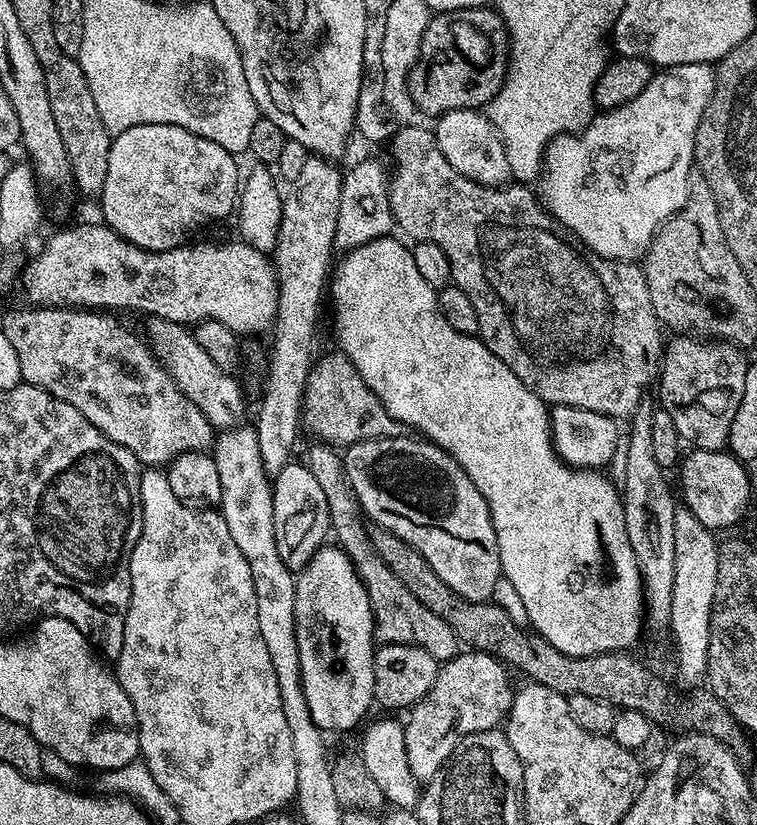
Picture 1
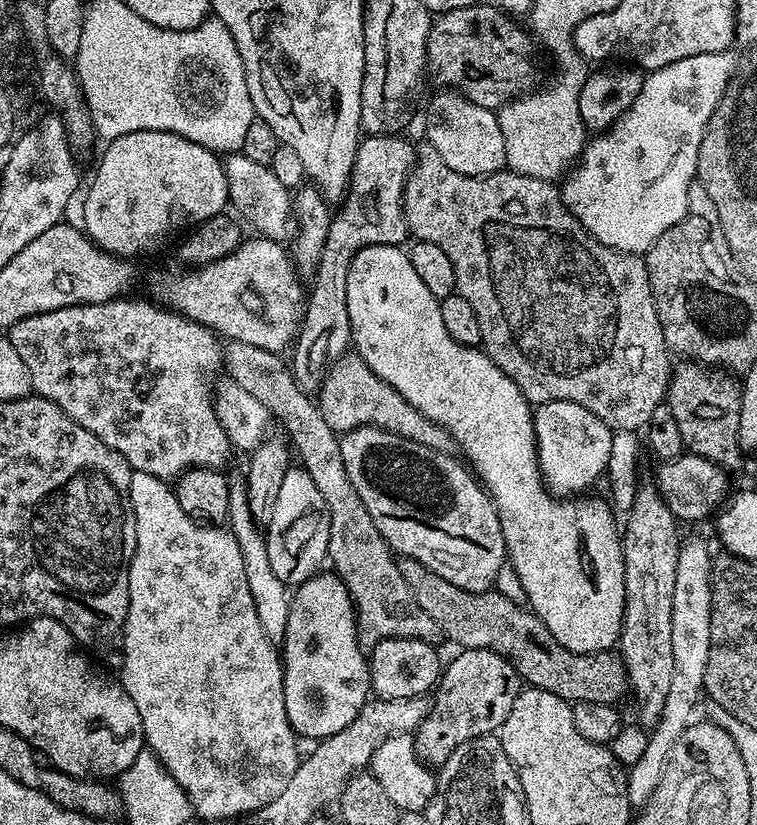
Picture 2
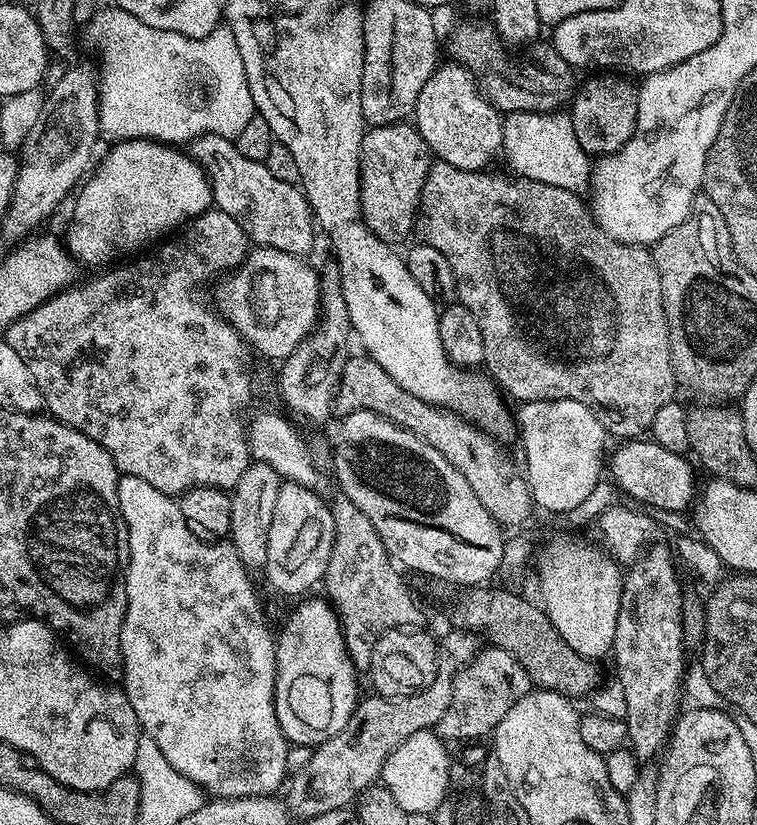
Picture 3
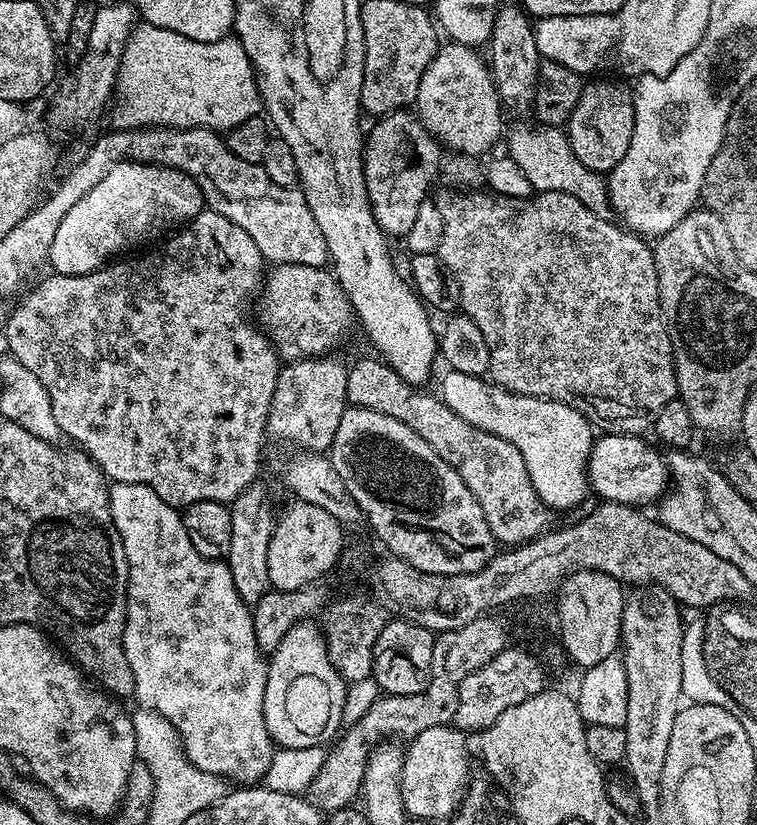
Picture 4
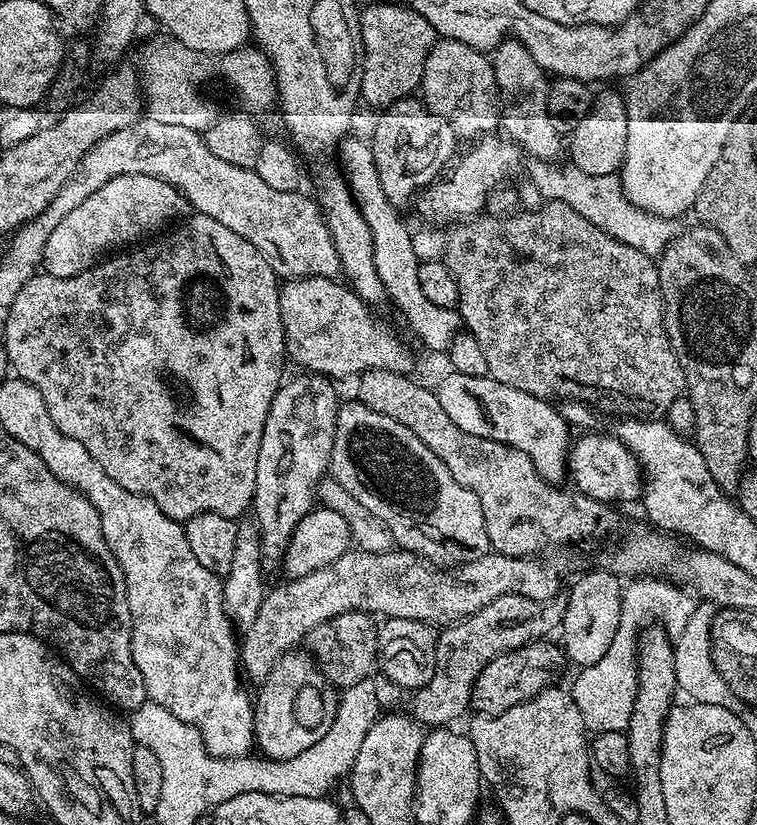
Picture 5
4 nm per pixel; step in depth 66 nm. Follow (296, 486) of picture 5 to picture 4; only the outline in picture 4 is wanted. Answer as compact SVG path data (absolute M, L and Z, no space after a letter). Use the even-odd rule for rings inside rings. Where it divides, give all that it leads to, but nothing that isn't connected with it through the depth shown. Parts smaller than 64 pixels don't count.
M325 354L311 360L294 360L285 363L278 374L278 382L274 386L274 398L270 402L268 411L267 431L272 432L280 440L289 440L297 444L297 449L306 452L327 453L334 442L334 434L338 434L338 422L342 422L344 409L349 407L348 381L349 365L343 364L336 354Z

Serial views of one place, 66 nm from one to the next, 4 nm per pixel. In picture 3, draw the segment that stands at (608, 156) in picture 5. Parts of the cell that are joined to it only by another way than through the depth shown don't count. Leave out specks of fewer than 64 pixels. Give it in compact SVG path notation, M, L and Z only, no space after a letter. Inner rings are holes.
M602 72L584 81L577 87L570 102L570 115L579 145L590 156L608 155L618 151L636 129L639 87L632 84L625 75Z

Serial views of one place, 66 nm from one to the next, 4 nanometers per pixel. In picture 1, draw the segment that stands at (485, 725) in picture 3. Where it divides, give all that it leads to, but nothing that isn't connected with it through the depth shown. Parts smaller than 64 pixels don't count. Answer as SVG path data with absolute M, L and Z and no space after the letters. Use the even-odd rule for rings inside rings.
M475 650L461 651L455 658L443 661L437 667L434 686L430 686L427 694L412 705L407 713L408 720L403 721L406 762L410 762L410 770L416 780L421 782L433 780L440 767L450 758L450 754L456 748L458 739L456 727L459 726L460 720L480 720L476 722L486 722L489 728L500 728L505 723L514 695L514 687L512 688L512 680L508 674L510 672L504 661L496 659L489 652Z

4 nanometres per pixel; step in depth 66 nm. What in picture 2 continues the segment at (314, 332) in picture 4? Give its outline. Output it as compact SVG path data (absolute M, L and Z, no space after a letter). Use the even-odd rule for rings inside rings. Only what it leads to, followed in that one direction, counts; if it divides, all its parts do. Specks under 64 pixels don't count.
M241 239L240 244L226 258L218 258L209 264L189 267L188 272L156 272L148 280L147 295L153 301L180 313L188 320L204 324L225 341L250 342L250 346L262 346L262 350L283 353L284 347L295 341L304 318L306 288L296 271L289 249L279 240Z

